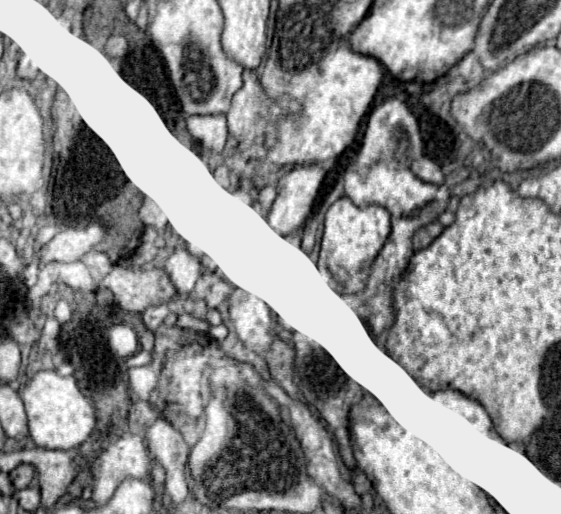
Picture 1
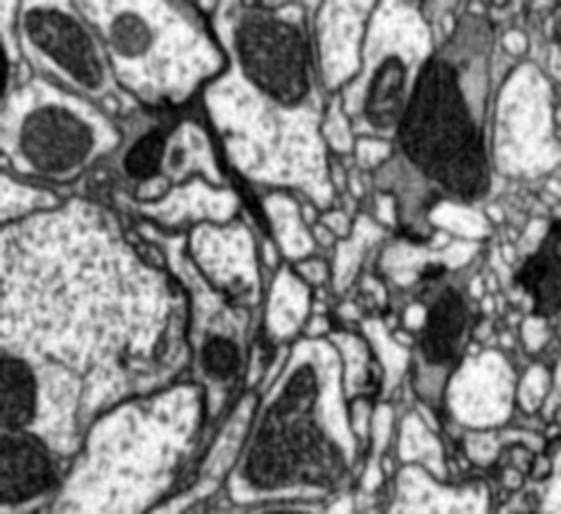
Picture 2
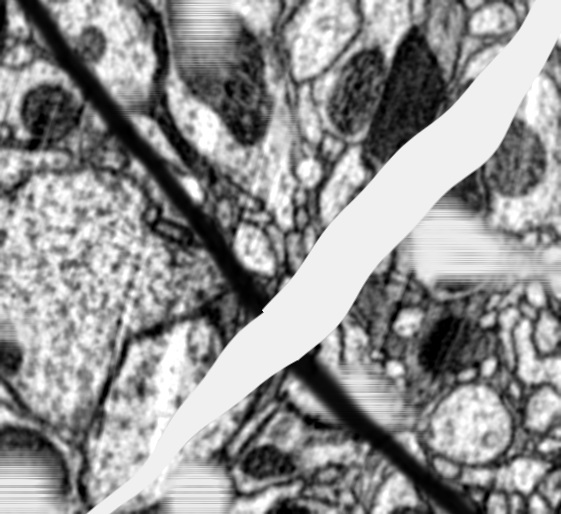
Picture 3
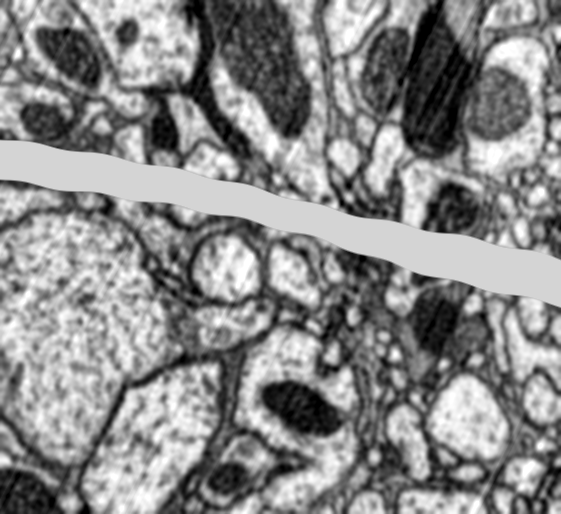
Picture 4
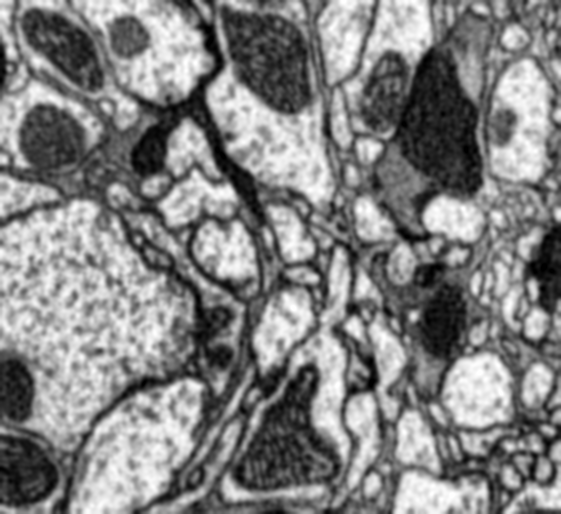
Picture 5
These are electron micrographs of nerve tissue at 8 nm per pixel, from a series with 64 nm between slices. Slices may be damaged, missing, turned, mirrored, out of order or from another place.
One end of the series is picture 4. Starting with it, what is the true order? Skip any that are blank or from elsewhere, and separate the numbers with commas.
4, 3, 5, 2, 1

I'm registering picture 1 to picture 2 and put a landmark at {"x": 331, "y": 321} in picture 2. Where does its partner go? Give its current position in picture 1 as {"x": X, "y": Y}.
{"x": 207, "y": 345}

